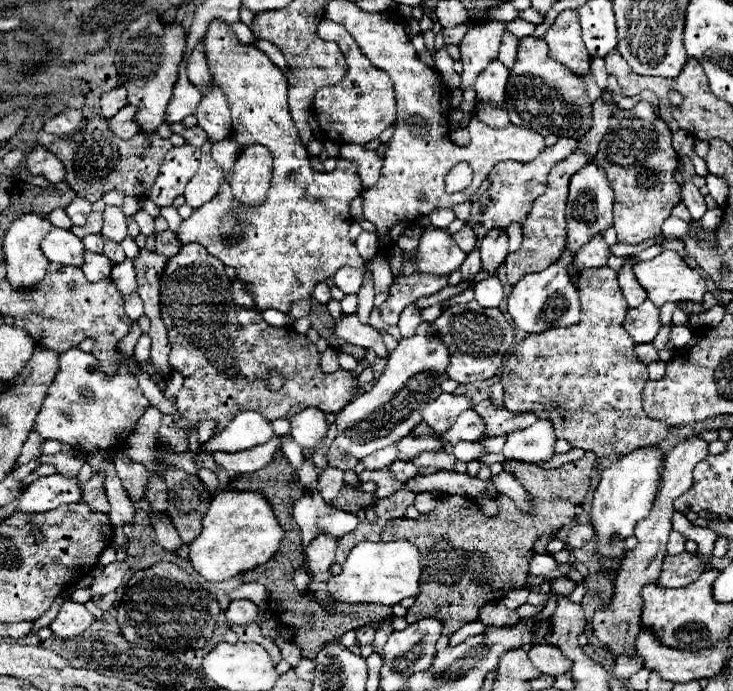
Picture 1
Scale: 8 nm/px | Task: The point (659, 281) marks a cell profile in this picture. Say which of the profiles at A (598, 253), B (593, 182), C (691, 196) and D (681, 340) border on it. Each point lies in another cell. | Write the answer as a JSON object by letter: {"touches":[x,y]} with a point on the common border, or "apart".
{"A":"apart","B":"apart","C":"apart","D":"apart"}

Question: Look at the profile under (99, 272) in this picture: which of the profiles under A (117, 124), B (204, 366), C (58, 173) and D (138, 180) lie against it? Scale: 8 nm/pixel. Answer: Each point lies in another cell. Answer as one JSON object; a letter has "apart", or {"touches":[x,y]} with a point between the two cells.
{"A":"apart","B":"apart","C":"apart","D":"apart"}

